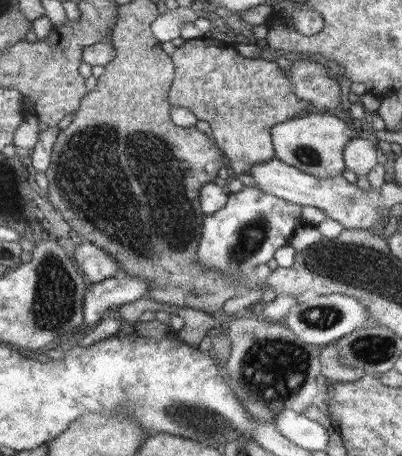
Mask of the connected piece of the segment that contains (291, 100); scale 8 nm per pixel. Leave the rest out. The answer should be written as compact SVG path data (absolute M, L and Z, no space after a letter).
M218 36L185 40L170 57L174 78L168 89L171 105L186 107L198 121L204 121L211 128L211 137L220 150L227 169L245 179L248 169L256 163L274 157L272 128L297 118L311 109L309 102L298 98L294 87L277 64L259 59L244 59L233 45L225 44Z

